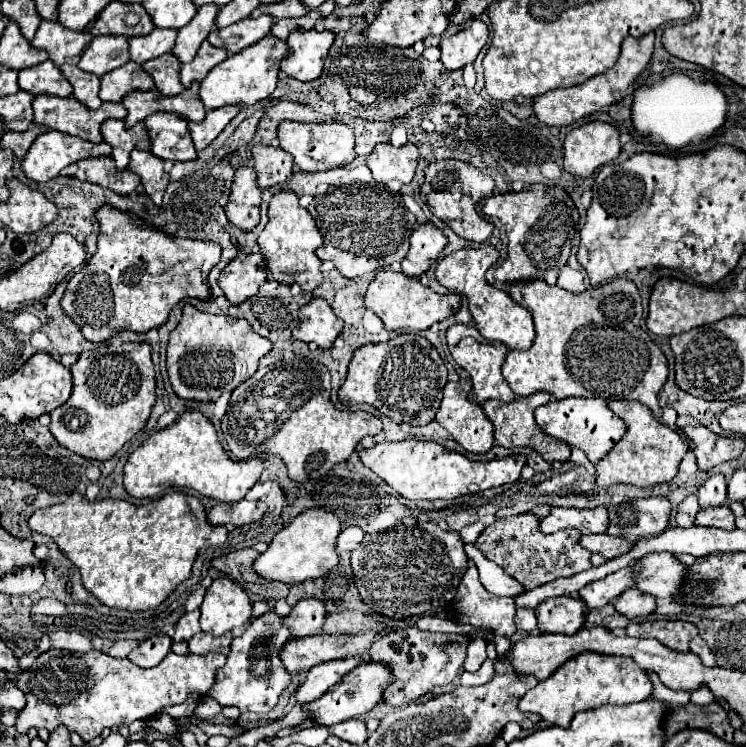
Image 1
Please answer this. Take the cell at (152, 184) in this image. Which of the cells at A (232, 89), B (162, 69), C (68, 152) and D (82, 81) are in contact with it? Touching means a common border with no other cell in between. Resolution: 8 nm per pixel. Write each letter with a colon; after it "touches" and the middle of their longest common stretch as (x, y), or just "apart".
A: apart
B: apart
C: apart
D: apart

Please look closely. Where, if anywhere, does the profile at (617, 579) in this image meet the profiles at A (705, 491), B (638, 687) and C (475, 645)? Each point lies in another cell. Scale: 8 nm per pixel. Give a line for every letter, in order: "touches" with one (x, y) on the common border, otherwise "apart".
A: apart
B: apart
C: apart

